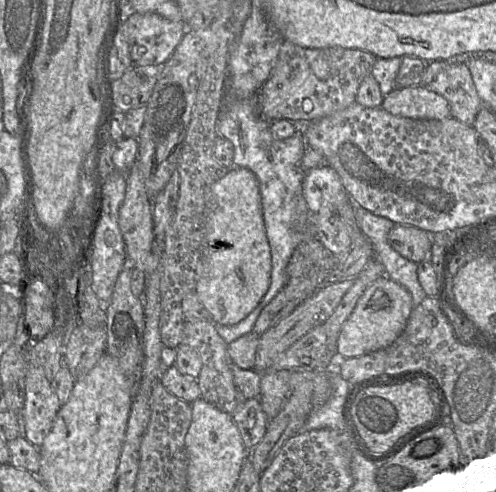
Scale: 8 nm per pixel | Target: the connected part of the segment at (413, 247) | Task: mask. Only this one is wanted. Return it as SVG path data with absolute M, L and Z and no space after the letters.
M395 224L388 234L388 240L404 258L416 264L430 261L433 238L429 232L410 225Z

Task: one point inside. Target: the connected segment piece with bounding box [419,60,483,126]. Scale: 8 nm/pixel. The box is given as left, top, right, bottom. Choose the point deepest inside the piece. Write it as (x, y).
(452, 80)

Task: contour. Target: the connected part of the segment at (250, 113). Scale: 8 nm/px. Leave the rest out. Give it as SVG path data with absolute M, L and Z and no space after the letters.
M228 85L225 86L221 109L216 121L217 137L223 137L233 145L231 166L251 170L258 180L263 221L270 246L272 264L269 288L256 308L235 325L216 325L218 334L226 344L252 332L261 311L286 285L287 265L296 246L304 238L302 234L293 230L293 219L298 198L303 194L304 171L299 163L306 148L306 142L302 135L297 132L291 138L286 138L283 141L275 140L270 128L268 128L271 122L260 116L255 95L239 98L231 93Z

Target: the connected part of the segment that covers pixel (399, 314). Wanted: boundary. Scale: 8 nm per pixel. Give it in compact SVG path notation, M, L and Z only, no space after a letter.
M387 275L373 282L358 299L337 339L339 359L361 357L389 347L403 332L413 310L409 291Z

